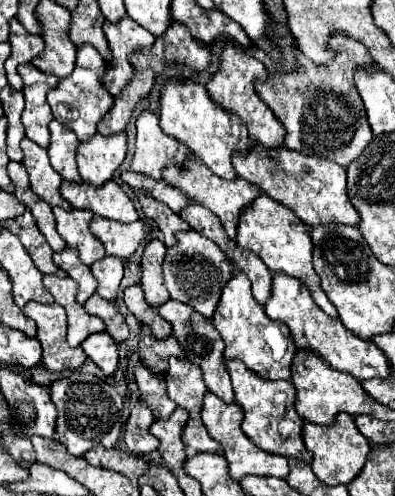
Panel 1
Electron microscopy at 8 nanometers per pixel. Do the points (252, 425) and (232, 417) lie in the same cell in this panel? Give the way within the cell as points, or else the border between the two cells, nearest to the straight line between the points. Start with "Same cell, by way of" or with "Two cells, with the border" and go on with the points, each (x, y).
Two cells, with the border (235, 403), (240, 406), (243, 412), (241, 427), (244, 434), (251, 438), (252, 442), (260, 450), (265, 450), (273, 455), (285, 456), (289, 459)

